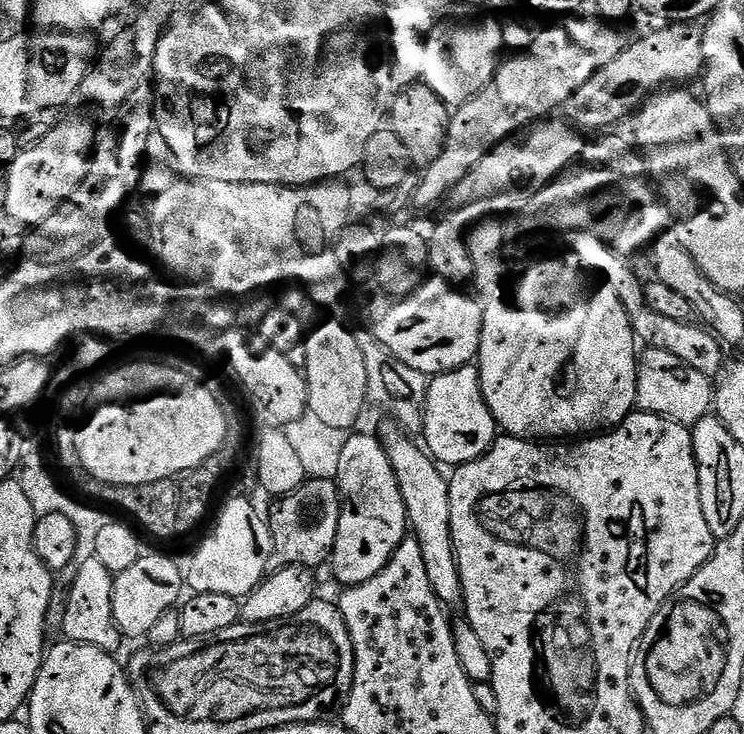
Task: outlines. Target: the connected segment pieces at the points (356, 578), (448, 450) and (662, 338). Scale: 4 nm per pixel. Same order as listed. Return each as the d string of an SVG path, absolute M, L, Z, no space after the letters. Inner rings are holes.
M349 435L345 439L335 481L342 503L330 569L340 586L361 584L386 567L406 538L410 525L406 506L402 502L402 490L398 490L398 478L394 478L384 445L375 435Z
M479 367L459 368L429 379L423 436L423 447L440 466L469 464L490 451L498 439L498 425L484 401Z
M569 232L564 240L576 254L576 261L581 269L590 272L590 269L598 274L604 275L605 285L610 287L623 304L627 312L628 320L631 322L632 329L636 334L637 341L645 349L666 350L678 358L682 363L698 370L704 376L716 378L721 375L724 364L724 351L721 341L706 328L698 324L684 324L671 321L656 310L650 310L647 305L644 292L643 279L639 279L635 270L632 268L632 262L619 252L613 251L611 247L592 232Z

